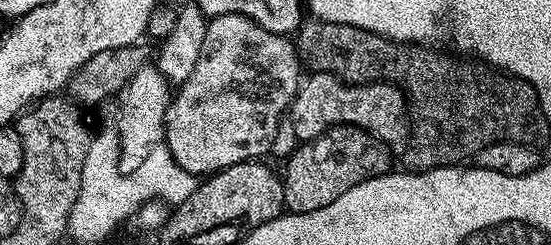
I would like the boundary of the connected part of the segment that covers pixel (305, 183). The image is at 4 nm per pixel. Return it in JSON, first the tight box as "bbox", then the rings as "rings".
{"bbox":[281,125,391,213],"rings":[[[339,125],[320,134],[316,139],[303,141],[290,157],[286,173],[281,174],[284,187],[284,206],[292,213],[307,213],[328,207],[332,199],[340,199],[344,191],[373,177],[391,172],[387,146],[370,133],[355,125]]]}

